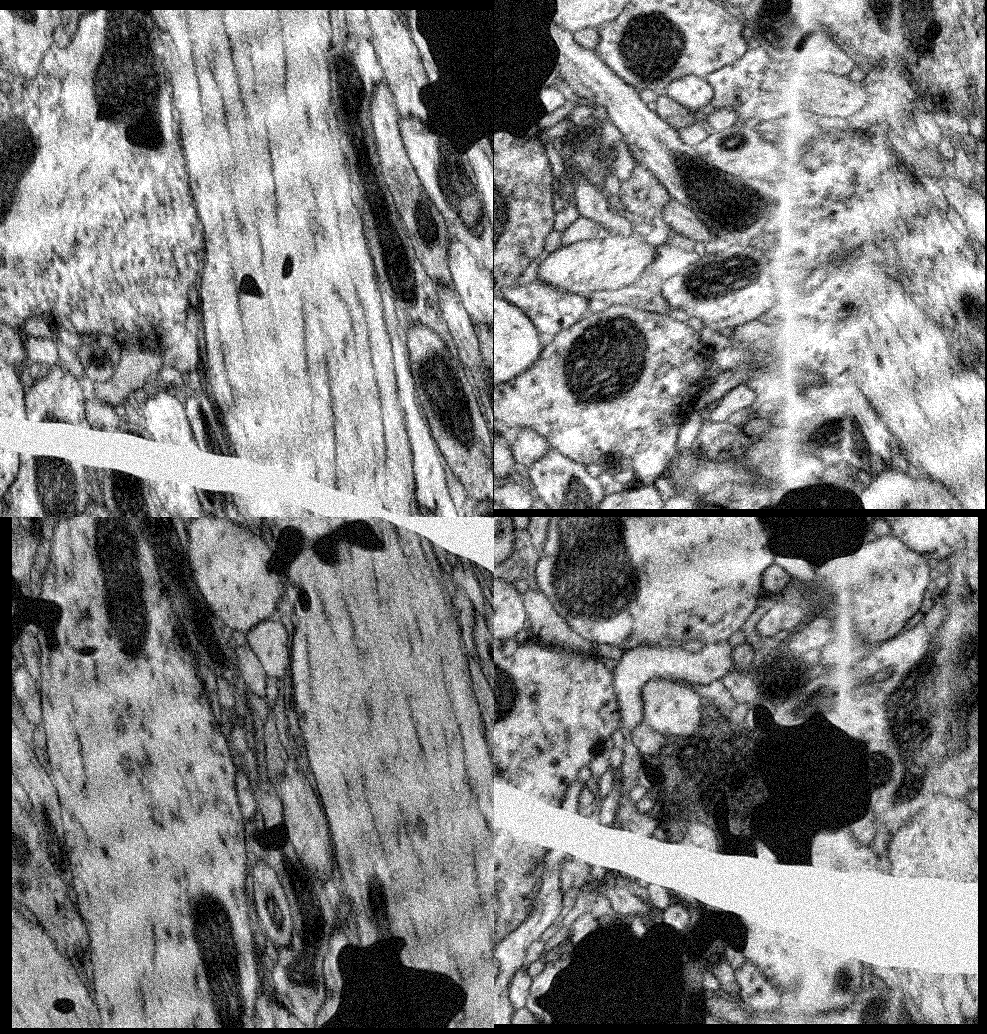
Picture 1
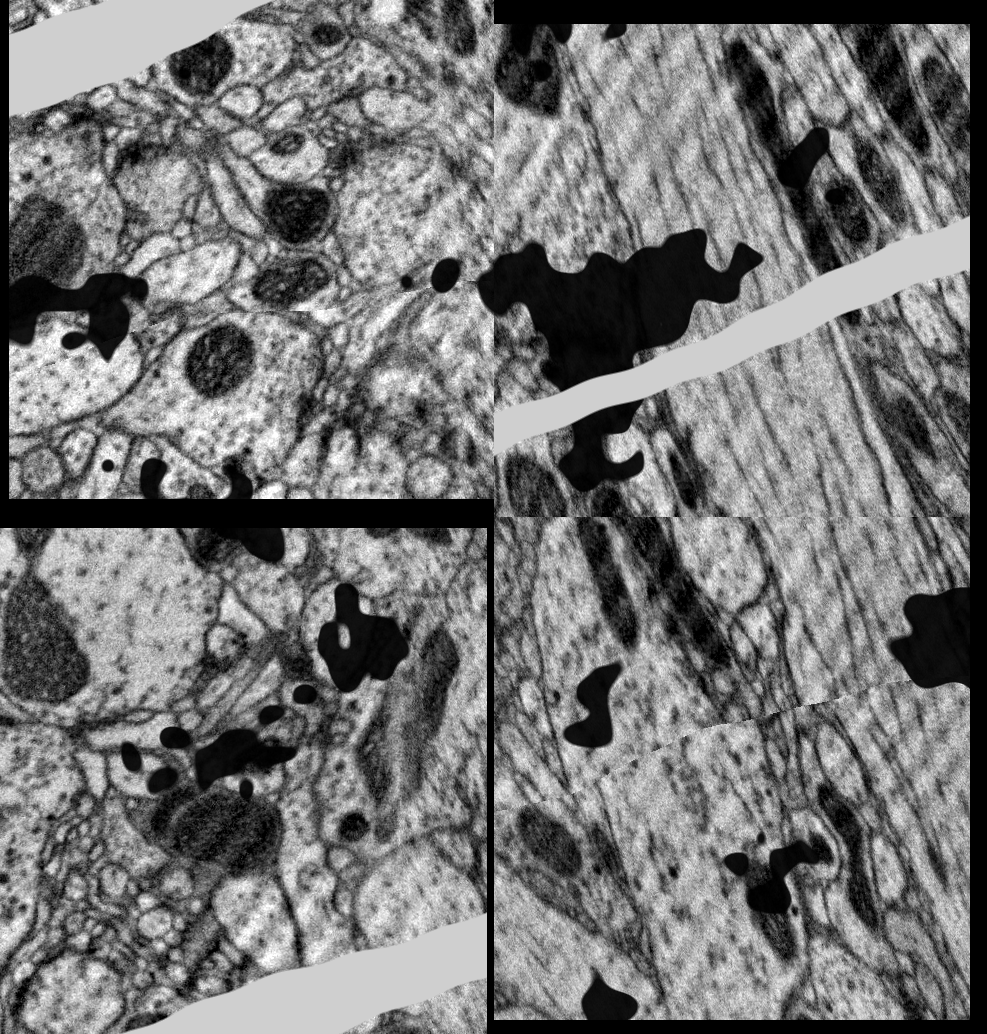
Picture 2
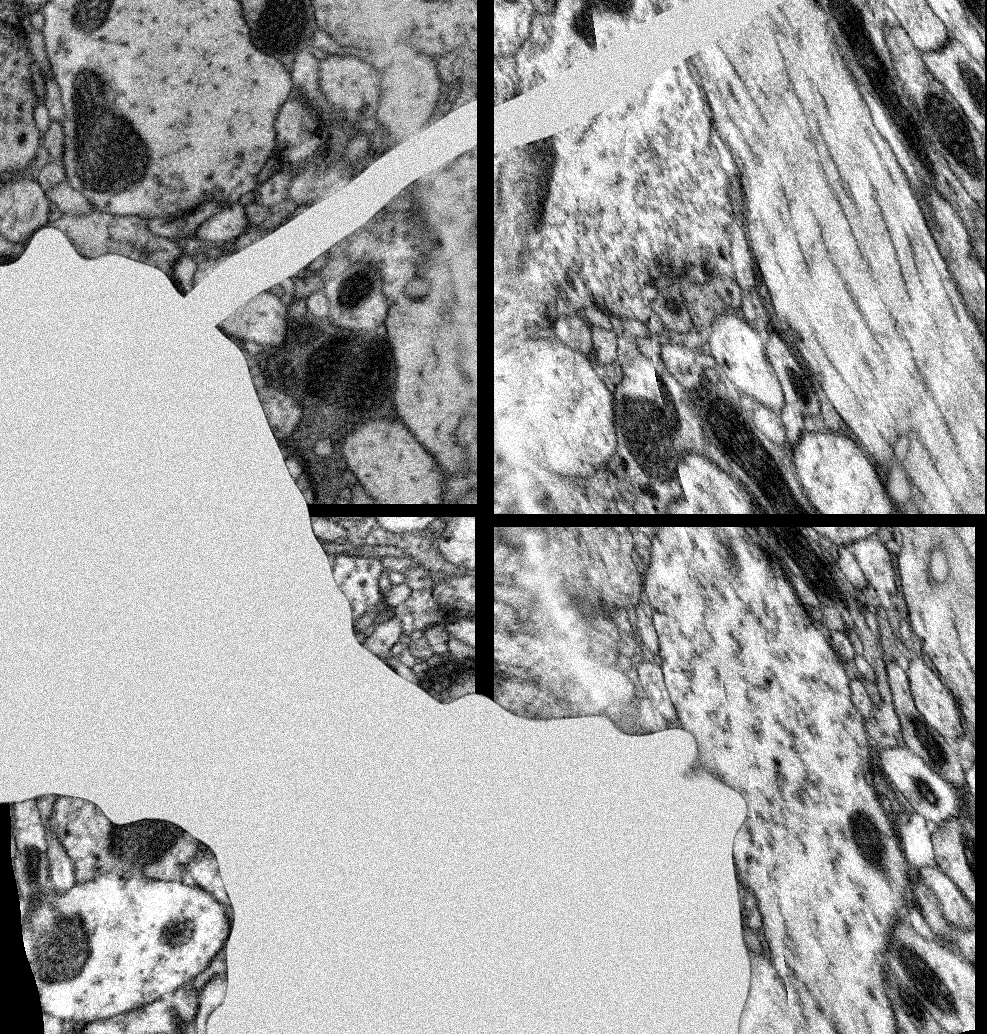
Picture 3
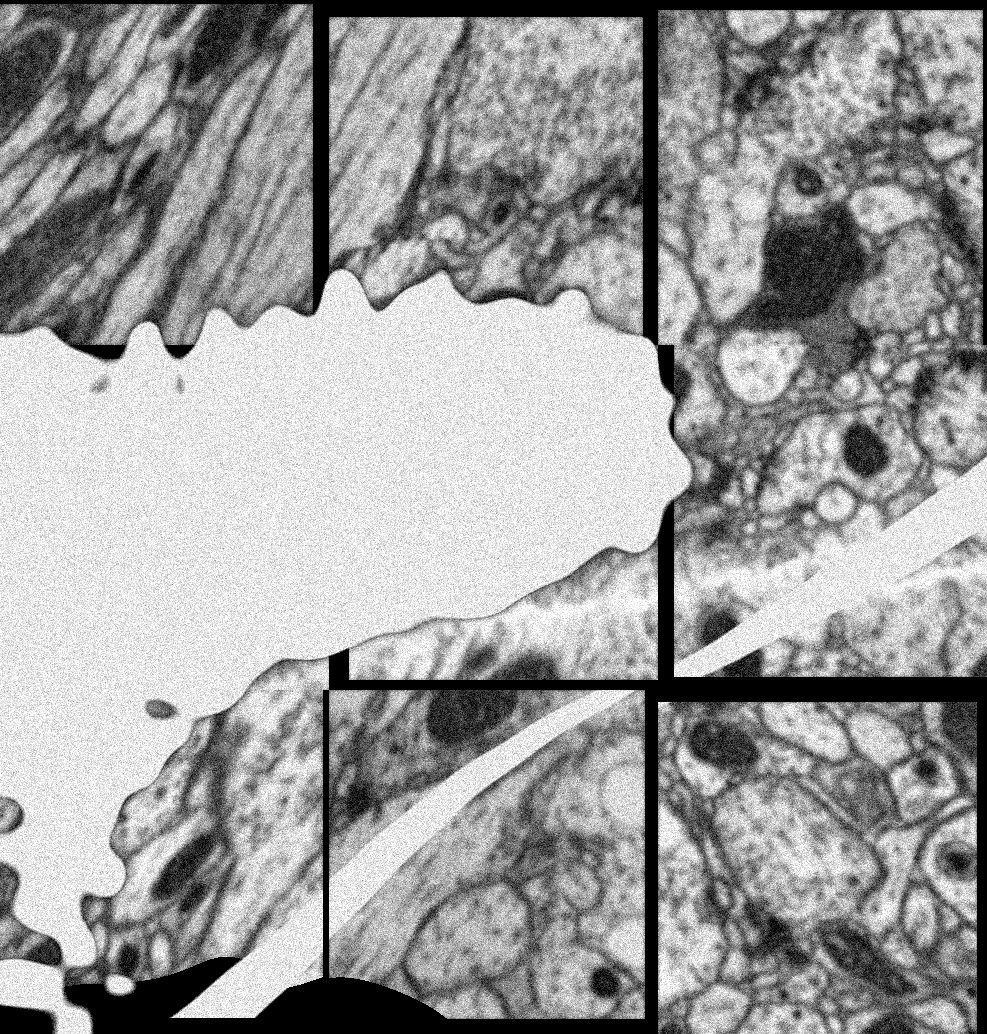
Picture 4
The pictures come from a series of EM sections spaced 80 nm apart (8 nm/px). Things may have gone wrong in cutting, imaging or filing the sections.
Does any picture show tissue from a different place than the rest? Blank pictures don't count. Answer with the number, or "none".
none

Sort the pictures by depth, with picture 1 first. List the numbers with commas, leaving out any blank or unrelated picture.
1, 2, 3, 4

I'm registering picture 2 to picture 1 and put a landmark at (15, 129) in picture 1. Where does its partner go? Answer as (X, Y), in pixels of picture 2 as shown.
(443, 648)

